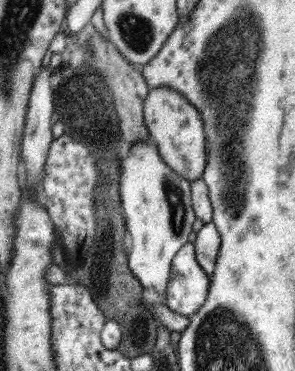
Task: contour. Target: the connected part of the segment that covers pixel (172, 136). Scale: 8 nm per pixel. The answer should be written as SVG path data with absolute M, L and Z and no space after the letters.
M172 87L151 89L144 107L149 136L156 143L163 159L189 181L202 177L207 169L205 122L196 107L186 95Z

